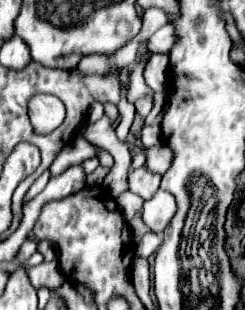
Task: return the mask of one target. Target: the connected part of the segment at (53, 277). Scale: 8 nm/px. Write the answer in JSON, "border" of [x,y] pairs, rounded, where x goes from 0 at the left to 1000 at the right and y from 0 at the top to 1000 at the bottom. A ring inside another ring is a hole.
{"border":[[[237,842],[200,848],[176,845],[171,852],[122,865],[106,865],[106,884],[122,897],[122,916],[139,929],[188,923],[188,929],[237,929],[261,910],[261,884],[237,865]]]}

